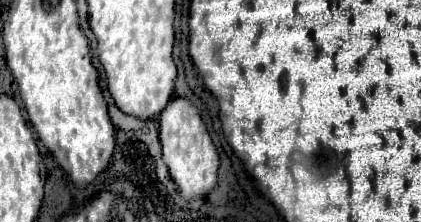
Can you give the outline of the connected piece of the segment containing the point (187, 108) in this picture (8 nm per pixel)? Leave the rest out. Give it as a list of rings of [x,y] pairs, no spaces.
[[[174,97],[158,117],[162,159],[168,167],[168,175],[174,179],[180,195],[188,201],[206,197],[218,183],[218,153],[206,131],[206,125],[198,109],[184,97]]]

